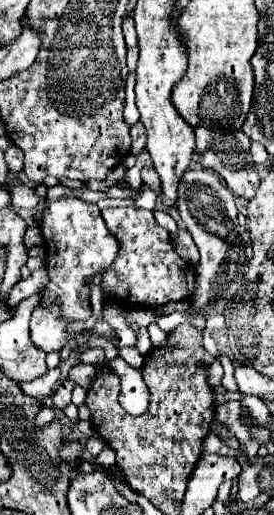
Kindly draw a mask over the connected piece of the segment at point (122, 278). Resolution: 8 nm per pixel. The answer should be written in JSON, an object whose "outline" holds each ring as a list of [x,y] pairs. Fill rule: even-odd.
{"outline":[[[116,207],[101,211],[103,220],[109,228],[109,232],[117,238],[119,242],[119,254],[109,266],[109,270],[103,274],[101,288],[103,288],[103,302],[111,304],[121,304],[123,308],[157,308],[169,302],[181,302],[189,298],[195,290],[195,268],[187,264],[173,248],[171,236],[165,228],[157,226],[153,212],[149,210],[137,209],[136,207]]]}

